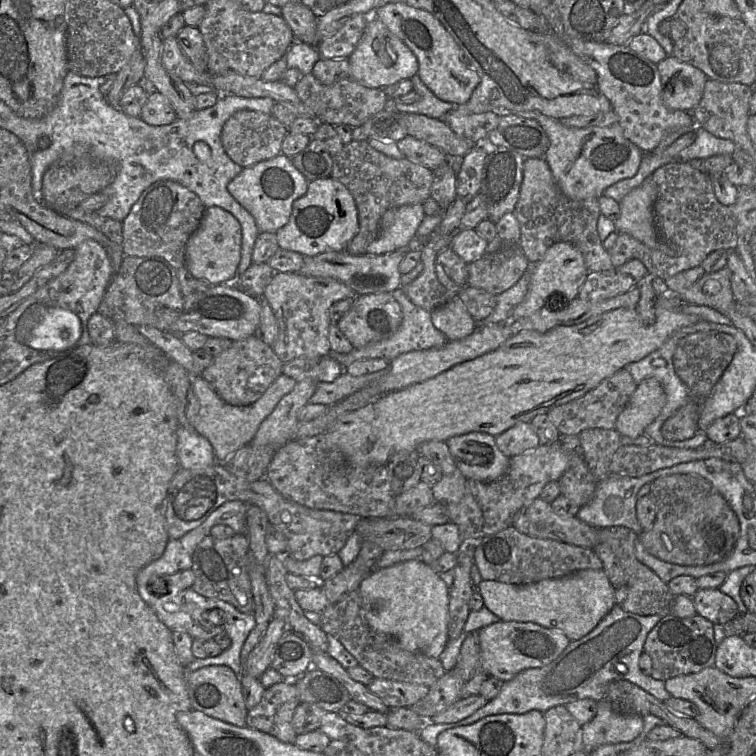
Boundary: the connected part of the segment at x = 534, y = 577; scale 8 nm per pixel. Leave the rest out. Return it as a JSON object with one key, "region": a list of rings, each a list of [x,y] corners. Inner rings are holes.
{"region":[[[512,525],[475,541],[473,563],[483,580],[513,585],[528,585],[544,579],[563,577],[578,570],[603,568],[601,559],[592,549],[530,537]]]}

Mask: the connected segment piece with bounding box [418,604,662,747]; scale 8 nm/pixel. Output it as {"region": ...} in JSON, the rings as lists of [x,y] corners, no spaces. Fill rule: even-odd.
{"region":[[[615,604],[598,625],[581,639],[570,641],[567,648],[551,663],[540,668],[529,668],[512,680],[504,682],[499,694],[486,705],[463,720],[449,724],[434,724],[426,721],[419,736],[436,747],[438,735],[448,729],[469,725],[478,720],[498,714],[525,714],[531,710],[542,713],[552,707],[566,705],[589,698],[595,702],[604,700],[607,685],[616,680],[637,683],[641,676],[639,658],[648,633],[662,619],[659,615],[638,615],[624,611]]]}

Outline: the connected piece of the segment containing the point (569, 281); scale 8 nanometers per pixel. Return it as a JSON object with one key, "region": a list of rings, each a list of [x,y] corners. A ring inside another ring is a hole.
{"region":[[[567,242],[554,243],[547,249],[540,261],[531,264],[531,278],[527,294],[523,301],[513,309],[511,319],[521,319],[533,315],[546,305],[548,299],[550,299],[549,305],[551,299],[564,303],[576,299],[588,272],[582,254],[575,246]]]}

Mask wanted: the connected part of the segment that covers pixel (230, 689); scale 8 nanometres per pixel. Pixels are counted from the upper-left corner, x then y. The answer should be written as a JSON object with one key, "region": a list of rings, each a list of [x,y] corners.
{"region":[[[225,665],[202,667],[186,675],[191,707],[215,719],[238,726],[246,726],[248,709],[245,705],[240,676]]]}

